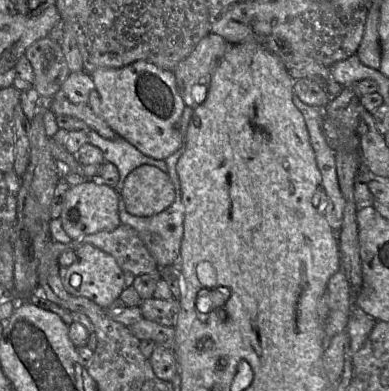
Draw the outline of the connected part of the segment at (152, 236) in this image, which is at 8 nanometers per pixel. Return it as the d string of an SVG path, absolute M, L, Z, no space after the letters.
M183 143L179 150L164 160L167 165L167 174L169 175L175 189L175 199L164 211L146 217L132 215L126 210L121 192L117 192L118 210L121 223L132 227L137 232L145 247L156 260L158 268L164 268L170 265L178 265L179 267L180 247L183 237L184 206L182 203L180 181L176 172L176 164L184 150L185 145Z

